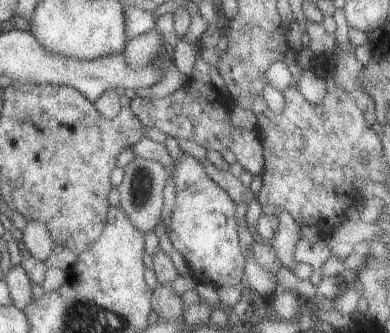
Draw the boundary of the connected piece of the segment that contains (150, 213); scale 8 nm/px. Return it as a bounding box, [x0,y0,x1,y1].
[116,157,169,235]

